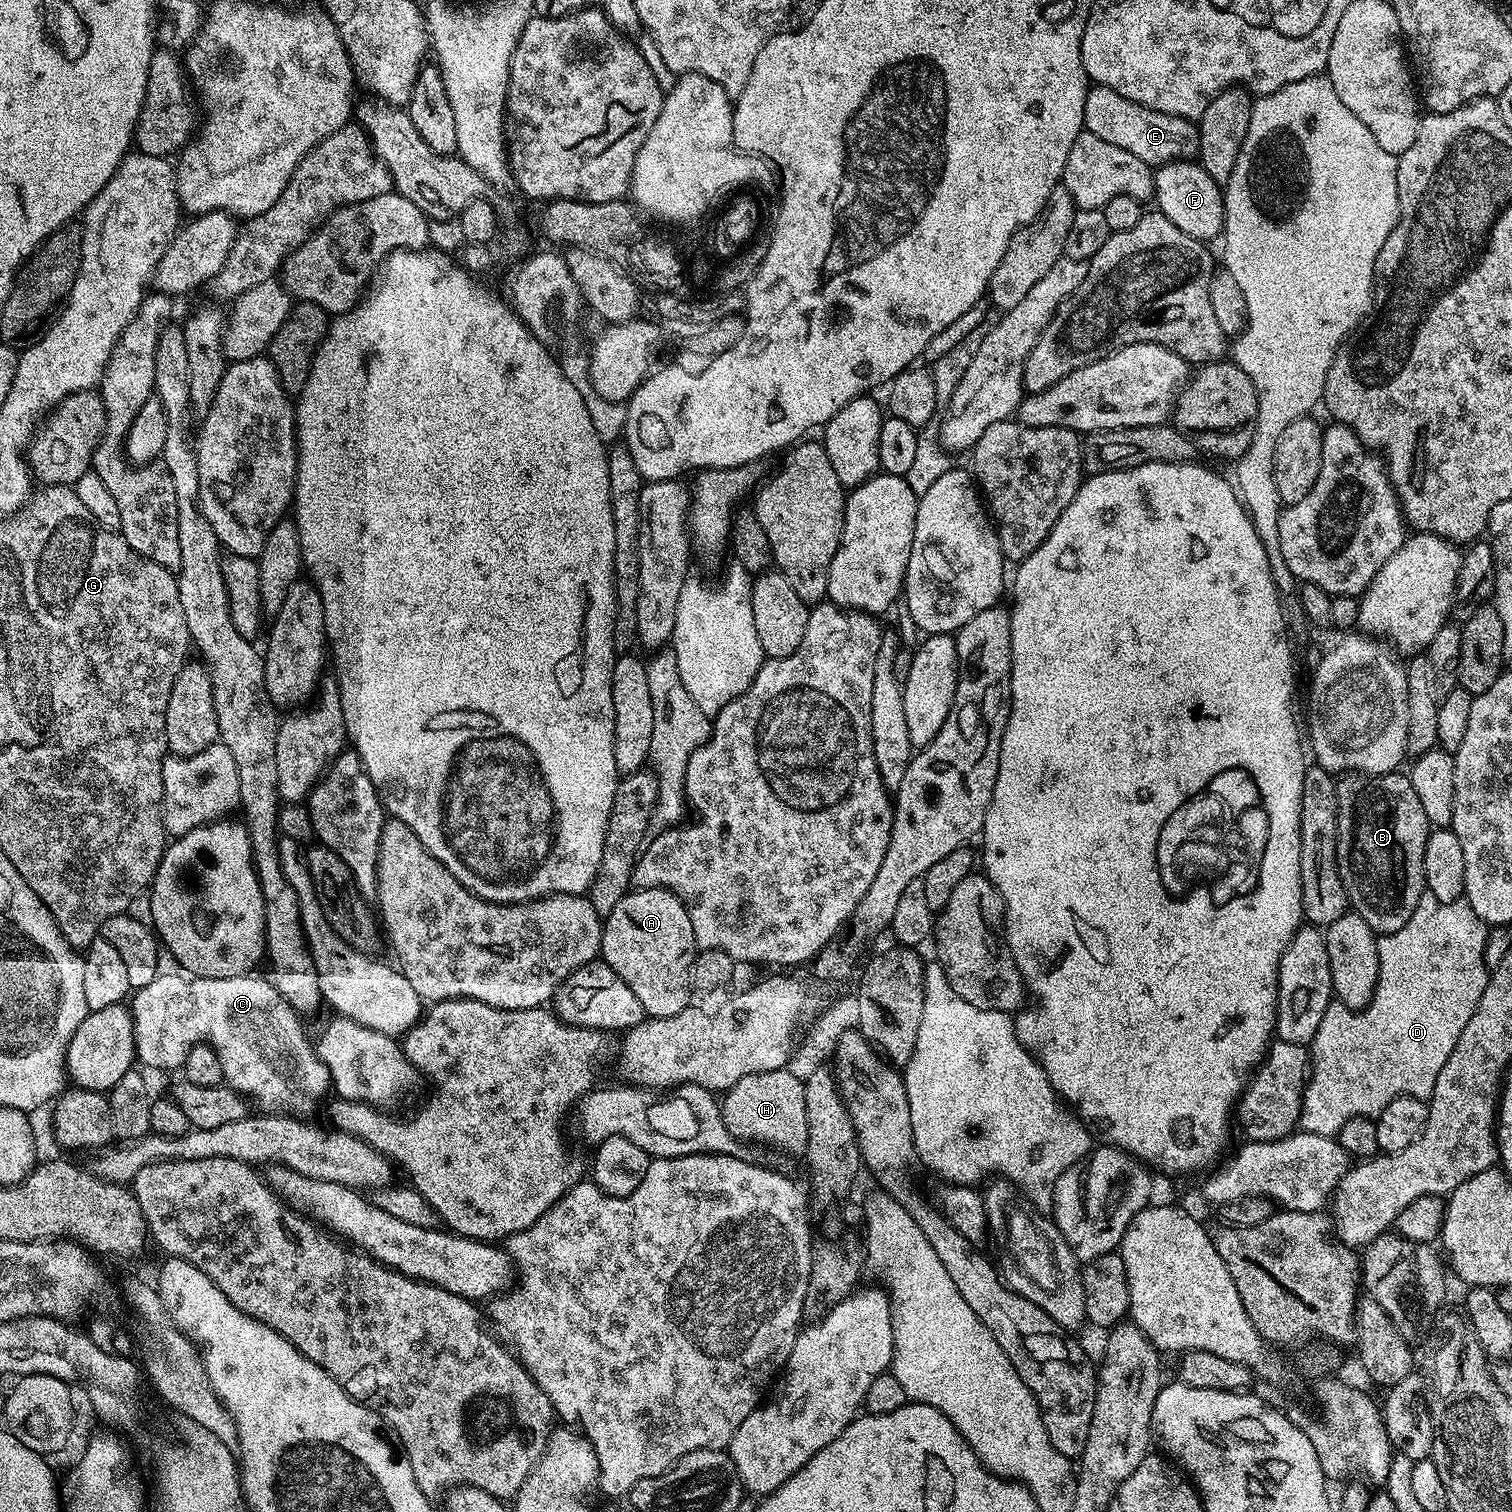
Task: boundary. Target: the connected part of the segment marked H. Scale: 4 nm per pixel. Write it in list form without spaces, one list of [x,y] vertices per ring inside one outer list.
[[[779,1068],[762,1074],[746,1074],[742,1082],[734,1082],[734,1086],[723,1093],[719,1105],[722,1122],[726,1122],[726,1130],[730,1130],[734,1138],[773,1144],[784,1152],[803,1153],[807,1149],[804,1081],[799,1075],[796,1077],[792,1070]]]

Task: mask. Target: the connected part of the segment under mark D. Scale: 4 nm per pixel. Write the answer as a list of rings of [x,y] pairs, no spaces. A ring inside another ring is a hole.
[[[1425,894],[1425,895],[1423,895],[1423,896],[1421,896],[1421,897],[1420,897],[1420,901],[1419,901],[1419,902],[1418,902],[1418,906],[1414,906],[1414,914],[1410,914],[1410,922],[1406,922],[1406,926],[1402,926],[1402,930],[1398,930],[1398,931],[1397,931],[1397,932],[1389,932],[1389,933],[1387,933],[1387,934],[1384,934],[1384,935],[1381,935],[1381,936],[1380,936],[1380,937],[1379,937],[1379,939],[1377,939],[1377,942],[1376,942],[1376,949],[1377,949],[1377,950],[1378,950],[1378,982],[1377,982],[1377,983],[1376,983],[1376,989],[1375,989],[1375,990],[1374,990],[1374,994],[1373,994],[1373,995],[1372,995],[1372,1001],[1371,1001],[1371,1002],[1369,1002],[1369,1003],[1368,1003],[1368,1007],[1367,1007],[1367,1008],[1365,1008],[1365,1009],[1363,1009],[1363,1010],[1353,1010],[1353,1009],[1350,1009],[1350,1008],[1347,1008],[1347,1007],[1346,1007],[1346,1005],[1344,1005],[1344,1004],[1342,1004],[1342,1003],[1339,1003],[1339,1002],[1334,1002],[1334,1003],[1332,1003],[1332,1005],[1330,1005],[1330,1006],[1329,1006],[1329,1008],[1328,1008],[1328,1009],[1327,1009],[1327,1010],[1326,1010],[1326,1014],[1322,1014],[1322,1023],[1321,1023],[1321,1024],[1320,1024],[1320,1025],[1318,1025],[1318,1034],[1314,1034],[1314,1038],[1313,1038],[1313,1039],[1312,1039],[1312,1043],[1311,1043],[1311,1045],[1310,1045],[1310,1075],[1309,1075],[1309,1077],[1308,1077],[1308,1079],[1307,1079],[1307,1081],[1306,1081],[1306,1087],[1305,1087],[1305,1089],[1304,1089],[1304,1101],[1303,1101],[1303,1102],[1302,1102],[1302,1104],[1301,1104],[1301,1106],[1300,1106],[1300,1121],[1299,1121],[1299,1123],[1298,1123],[1298,1124],[1299,1124],[1299,1127],[1300,1127],[1300,1128],[1301,1128],[1301,1129],[1303,1129],[1303,1131],[1306,1131],[1306,1132],[1317,1132],[1317,1133],[1318,1133],[1318,1134],[1322,1134],[1322,1135],[1323,1135],[1323,1136],[1331,1136],[1331,1137],[1335,1137],[1335,1135],[1336,1135],[1336,1133],[1337,1133],[1337,1132],[1340,1132],[1340,1131],[1341,1131],[1341,1130],[1342,1130],[1342,1126],[1343,1126],[1343,1125],[1344,1125],[1344,1124],[1345,1124],[1345,1123],[1346,1123],[1346,1122],[1350,1122],[1350,1118],[1354,1118],[1354,1117],[1355,1117],[1355,1116],[1367,1116],[1367,1117],[1369,1117],[1369,1118],[1375,1118],[1375,1117],[1377,1117],[1377,1116],[1379,1116],[1379,1114],[1380,1114],[1380,1112],[1381,1112],[1381,1111],[1382,1111],[1382,1110],[1386,1110],[1386,1106],[1387,1106],[1387,1105],[1388,1105],[1388,1104],[1389,1104],[1389,1103],[1390,1103],[1390,1101],[1391,1101],[1391,1100],[1392,1100],[1392,1099],[1394,1099],[1394,1097],[1396,1097],[1396,1096],[1413,1096],[1413,1097],[1414,1097],[1414,1098],[1418,1098],[1418,1099],[1419,1099],[1419,1100],[1423,1100],[1423,1101],[1425,1101],[1425,1102],[1427,1102],[1427,1101],[1429,1101],[1429,1100],[1431,1100],[1431,1099],[1432,1099],[1432,1091],[1433,1091],[1433,1090],[1434,1090],[1434,1082],[1438,1082],[1438,1074],[1439,1074],[1439,1073],[1440,1073],[1440,1072],[1441,1072],[1441,1070],[1442,1070],[1442,1066],[1446,1066],[1446,1058],[1450,1058],[1450,1050],[1454,1050],[1454,1042],[1458,1042],[1458,1034],[1462,1034],[1462,1030],[1466,1030],[1466,1022],[1470,1022],[1470,1018],[1471,1018],[1471,1017],[1472,1017],[1472,1015],[1473,1015],[1473,1014],[1474,1014],[1474,1010],[1475,1010],[1475,1009],[1476,1009],[1476,1004],[1477,1004],[1477,1002],[1478,1002],[1478,1001],[1480,1001],[1480,999],[1481,999],[1481,998],[1482,998],[1482,994],[1483,994],[1483,993],[1484,993],[1484,984],[1483,984],[1483,983],[1480,983],[1480,982],[1484,982],[1484,981],[1487,981],[1487,979],[1488,979],[1488,977],[1489,977],[1489,975],[1490,975],[1490,968],[1489,968],[1489,965],[1487,965],[1487,964],[1485,964],[1485,962],[1484,962],[1484,947],[1485,947],[1485,946],[1486,946],[1486,938],[1487,938],[1487,937],[1488,937],[1488,928],[1487,928],[1487,927],[1486,927],[1486,925],[1485,925],[1485,923],[1484,923],[1484,921],[1482,921],[1482,920],[1480,920],[1480,919],[1479,919],[1479,918],[1478,918],[1478,914],[1474,914],[1474,910],[1473,910],[1473,909],[1472,909],[1472,907],[1470,907],[1470,905],[1468,905],[1468,903],[1466,903],[1466,902],[1465,902],[1465,901],[1464,901],[1464,900],[1463,900],[1463,899],[1458,899],[1458,900],[1455,900],[1455,901],[1454,901],[1454,902],[1450,902],[1450,903],[1449,903],[1449,904],[1438,904],[1438,903],[1436,903],[1436,899],[1434,899],[1434,897],[1433,897],[1433,896],[1429,896],[1429,895],[1427,895],[1427,894]],[[1467,976],[1477,976],[1477,978],[1478,978],[1478,979],[1480,979],[1480,982],[1478,982],[1478,984],[1476,984],[1476,985],[1474,985],[1474,986],[1473,986],[1473,988],[1472,988],[1472,989],[1470,989],[1470,990],[1469,990],[1469,992],[1468,992],[1468,997],[1466,997],[1466,998],[1465,998],[1465,1000],[1464,1000],[1464,996],[1463,996],[1463,992],[1464,992],[1464,988],[1463,988],[1463,984],[1464,984],[1464,979],[1466,979],[1466,978],[1467,978]]]

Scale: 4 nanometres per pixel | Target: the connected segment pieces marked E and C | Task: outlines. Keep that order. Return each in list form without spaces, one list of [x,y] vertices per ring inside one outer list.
[[[1101,84],[1089,87],[1086,94],[1084,131],[1153,166],[1169,164],[1172,160],[1190,160],[1200,151],[1200,129],[1193,121],[1130,102],[1130,98],[1122,98],[1118,90]]]
[[[245,974],[243,976],[235,976],[234,978],[206,978],[205,976],[198,976],[195,978],[189,978],[187,980],[183,980],[182,978],[178,978],[177,975],[158,975],[154,978],[154,982],[150,982],[150,986],[142,986],[141,988],[135,989],[131,993],[130,996],[130,1013],[131,1013],[131,1020],[133,1026],[133,1038],[136,1040],[136,1060],[139,1063],[144,1063],[145,1069],[148,1068],[176,1068],[176,1070],[183,1069],[184,1063],[186,1062],[186,1054],[190,1054],[190,1050],[196,1044],[209,1044],[214,1050],[214,1054],[218,1054],[218,1062],[222,1062],[222,1074],[224,1075],[224,1084],[227,1085],[229,1088],[233,1088],[236,1092],[239,1092],[241,1096],[247,1098],[253,1105],[256,1104],[258,1107],[257,1109],[263,1110],[265,1113],[268,1114],[276,1114],[276,1113],[284,1113],[284,1114],[308,1114],[304,1112],[312,1112],[316,1108],[316,1103],[319,1102],[320,1099],[323,1098],[324,1095],[329,1095],[330,1092],[330,1085],[332,1083],[332,1079],[330,1078],[330,1074],[328,1073],[328,1068],[324,1063],[322,1063],[318,1057],[316,1057],[313,1045],[310,1043],[310,1040],[307,1040],[304,1037],[304,1028],[300,1025],[301,1017],[292,1009],[287,1002],[284,1001],[282,997],[278,994],[278,990],[273,986],[271,979],[264,978],[262,980],[260,977],[256,976],[257,974]]]

